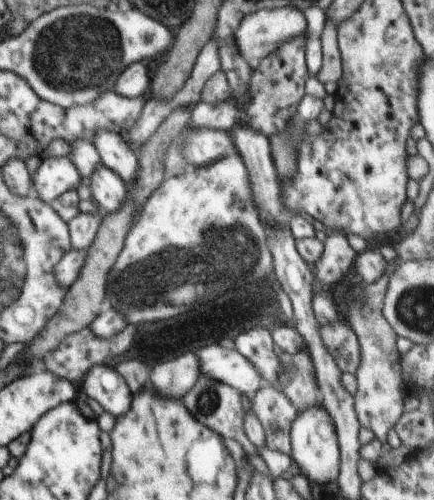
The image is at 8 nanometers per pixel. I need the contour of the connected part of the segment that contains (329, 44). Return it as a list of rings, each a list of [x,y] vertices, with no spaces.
[[[328,18],[321,33],[321,44],[323,51],[323,64],[316,77],[320,83],[338,82],[343,74],[341,51],[337,40],[337,29],[339,26]]]

